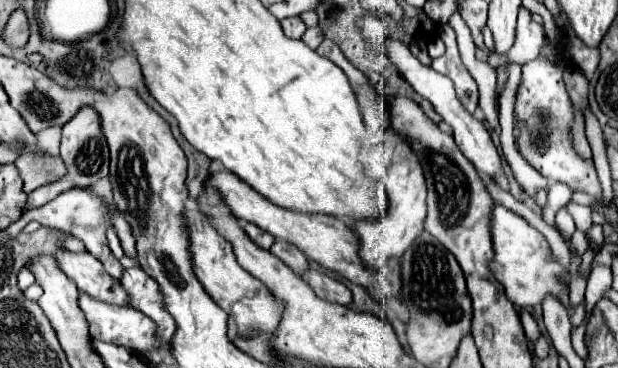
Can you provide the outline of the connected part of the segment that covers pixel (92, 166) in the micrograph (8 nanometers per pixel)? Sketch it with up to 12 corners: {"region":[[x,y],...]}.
{"region":[[82,110],[62,128],[68,174],[28,196],[36,208],[72,186],[108,176],[108,142],[98,112]]}

